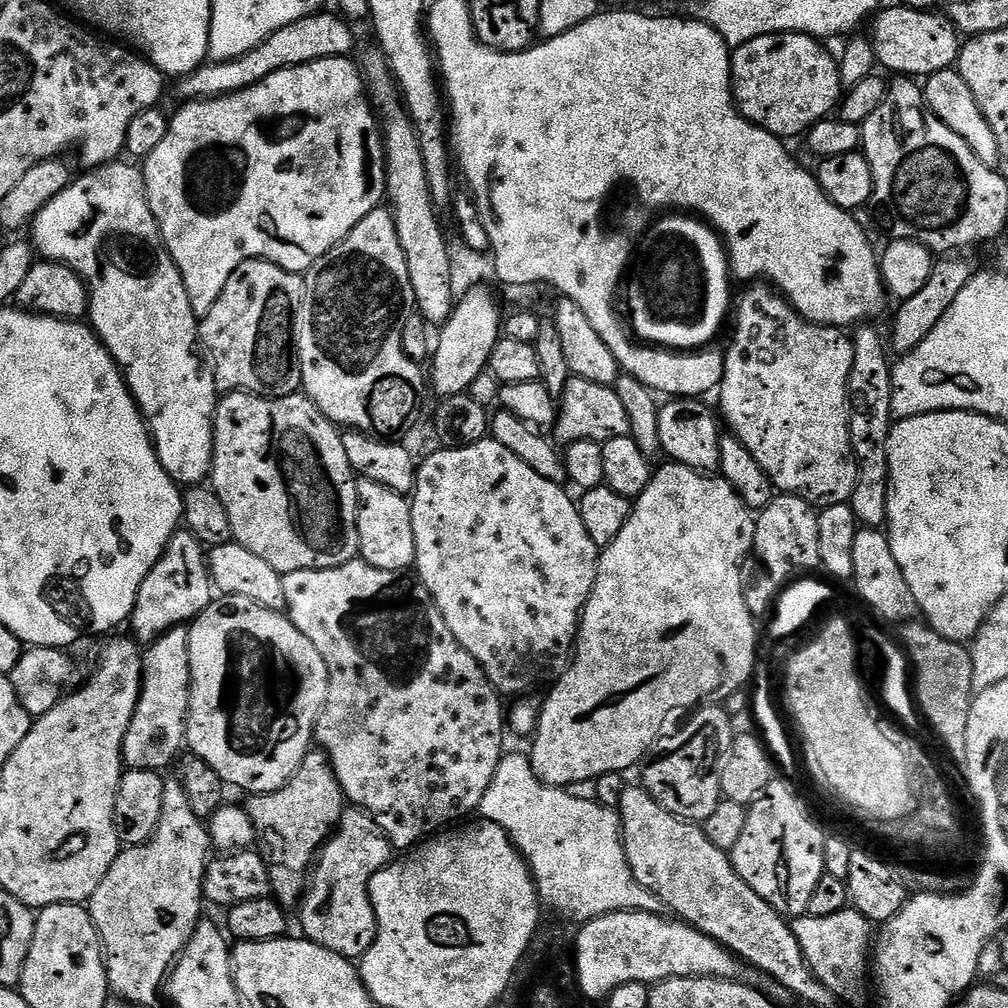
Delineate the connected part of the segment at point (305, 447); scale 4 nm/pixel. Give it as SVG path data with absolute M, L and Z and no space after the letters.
M229 392L219 397L216 414L212 417L212 471L210 487L222 498L222 506L226 506L226 514L230 514L233 541L246 550L258 554L265 562L270 562L274 570L280 573L294 570L314 570L315 568L337 568L357 559L360 555L358 542L358 494L356 481L358 477L350 466L350 458L346 458L346 446L341 429L333 424L322 410L306 394L294 396L253 396L250 392Z

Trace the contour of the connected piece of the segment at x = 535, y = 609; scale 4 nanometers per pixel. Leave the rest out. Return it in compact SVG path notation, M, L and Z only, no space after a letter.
M491 438L482 439L465 448L445 446L433 457L421 459L416 469L416 487L410 493L410 503L416 543L414 568L418 573L418 579L432 595L432 600L438 606L446 626L450 626L450 634L458 638L462 650L474 657L478 666L482 666L489 682L505 697L523 697L531 693L528 692L531 688L536 688L539 684L551 686L563 676L576 647L576 633L580 631L580 614L596 581L596 565L600 562L601 549L596 547L590 534L586 534L586 526L582 526L577 501L571 500L567 491L569 492L569 489L565 485L550 482L550 478L542 478L542 474L530 470L530 466L526 466L522 458L510 454L506 446Z

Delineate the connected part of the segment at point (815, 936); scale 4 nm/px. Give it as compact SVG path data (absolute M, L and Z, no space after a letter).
M845 910L838 914L826 914L826 918L814 918L805 914L795 917L790 927L802 946L802 954L812 967L812 973L836 995L837 1001L856 1000L863 994L868 980L870 984L870 945L874 940L874 928L861 912Z

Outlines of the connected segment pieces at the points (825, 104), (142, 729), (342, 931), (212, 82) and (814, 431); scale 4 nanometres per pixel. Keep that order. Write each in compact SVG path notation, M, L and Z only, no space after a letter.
M775 32L735 45L732 95L740 113L752 124L781 138L803 137L818 121L831 117L842 99L840 66L815 36Z
M172 628L157 640L151 641L142 659L144 686L140 689L134 718L126 730L124 762L129 769L164 770L172 759L173 763L181 755L188 735L188 703L192 697L188 628Z
M355 806L345 810L340 815L340 823L318 853L310 883L298 905L303 935L353 962L367 954L376 941L376 915L368 887L374 874L381 872L393 856L392 845L370 814Z
M319 12L306 18L298 18L298 22L290 22L290 26L282 26L282 30L274 30L266 42L254 46L246 54L233 60L217 60L205 62L193 70L189 76L179 77L180 92L185 101L211 100L213 96L229 96L231 92L241 92L243 88L254 86L270 74L278 70L286 70L294 66L309 64L310 61L324 60L326 57L347 57L354 46L353 28L346 20L335 13Z
M760 286L749 287L752 289L745 294L744 301L740 304L740 313L736 316L736 333L732 336L732 345L726 348L724 376L720 379L718 389L718 397L720 396L719 415L727 427L728 424L732 427L729 428L731 435L737 436L746 446L746 450L750 450L750 454L754 454L758 466L762 466L762 470L766 470L766 474L772 479L773 489L790 496L802 498L813 506L849 503L854 494L856 473L858 471L856 455L852 453L852 439L848 429L848 379L854 362L852 336L847 331L835 326L814 324L811 320L805 320L783 295L777 294L771 287L768 287L769 289L756 287Z

